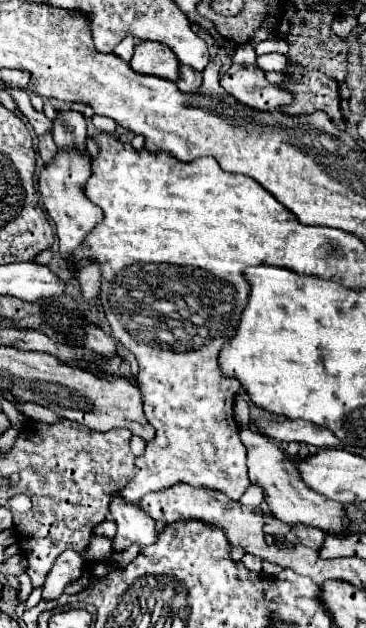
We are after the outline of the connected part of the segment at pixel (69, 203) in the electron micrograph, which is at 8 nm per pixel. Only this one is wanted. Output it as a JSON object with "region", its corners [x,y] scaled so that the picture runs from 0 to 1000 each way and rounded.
{"region":[[[158,240],[153,253],[120,266],[104,282],[104,304],[115,311],[120,330],[153,358],[153,374],[164,381],[164,403],[180,416],[191,416],[197,403],[219,396],[235,384],[235,374],[262,361],[262,352],[279,349],[279,333],[262,330],[230,307],[230,291],[246,282],[246,256],[251,250],[219,250],[219,244],[175,244]]]}

